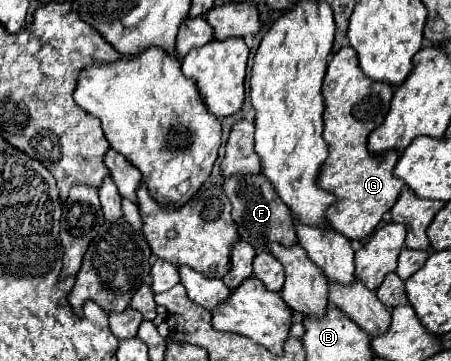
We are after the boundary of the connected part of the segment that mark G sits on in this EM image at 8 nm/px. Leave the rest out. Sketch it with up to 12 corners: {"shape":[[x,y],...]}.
{"shape":[[343,47],[323,83],[329,225],[363,241],[395,205],[399,153],[367,151],[393,87]]}

